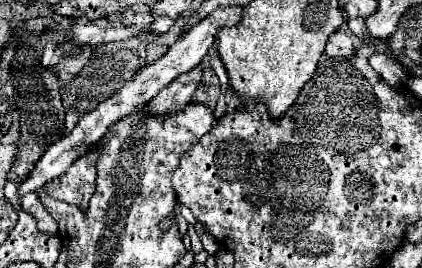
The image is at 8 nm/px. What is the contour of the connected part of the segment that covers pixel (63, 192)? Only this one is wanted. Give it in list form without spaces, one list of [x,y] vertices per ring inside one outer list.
[[[92,152],[92,154],[76,160],[76,164],[72,164],[72,168],[68,168],[68,172],[64,172],[64,176],[58,176],[56,180],[48,182],[46,184],[48,194],[54,200],[62,200],[62,202],[78,206],[80,210],[86,210],[88,200],[94,194],[96,156],[98,156],[98,152]]]

